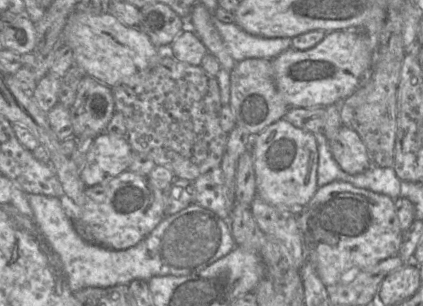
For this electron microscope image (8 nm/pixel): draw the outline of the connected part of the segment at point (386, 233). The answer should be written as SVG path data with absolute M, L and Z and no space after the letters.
M333 181L318 187L311 200L300 210L295 210L301 240L304 245L304 262L310 261L325 286L333 286L352 268L363 270L380 261L398 255L402 231L399 227L394 199L387 195L359 188L349 182Z

